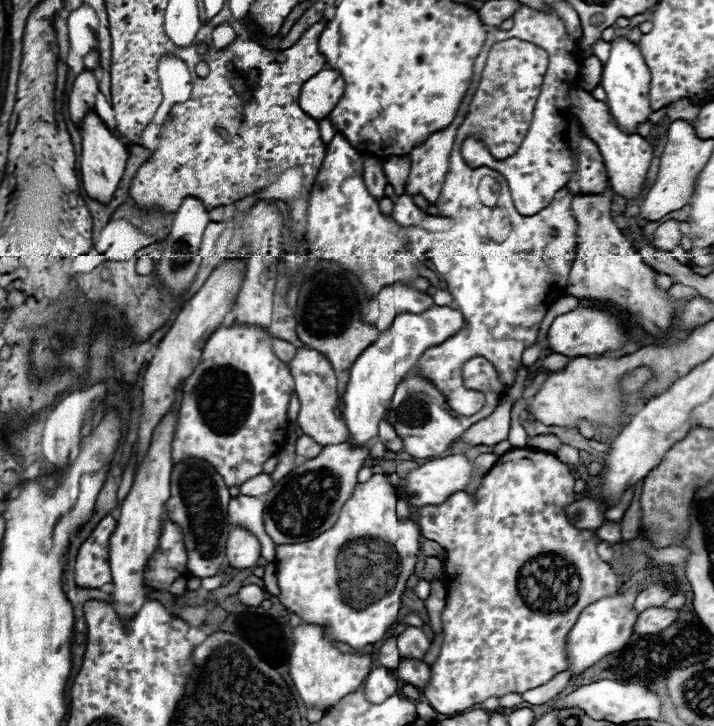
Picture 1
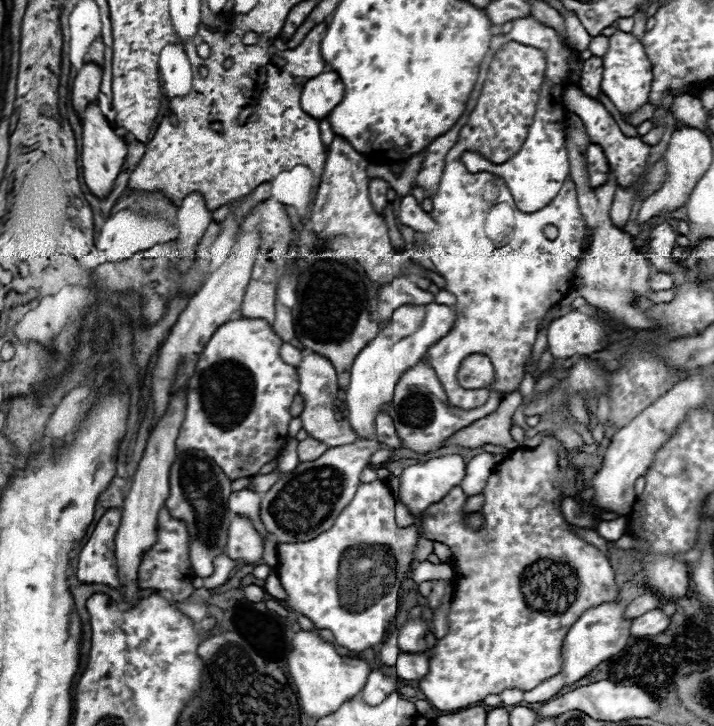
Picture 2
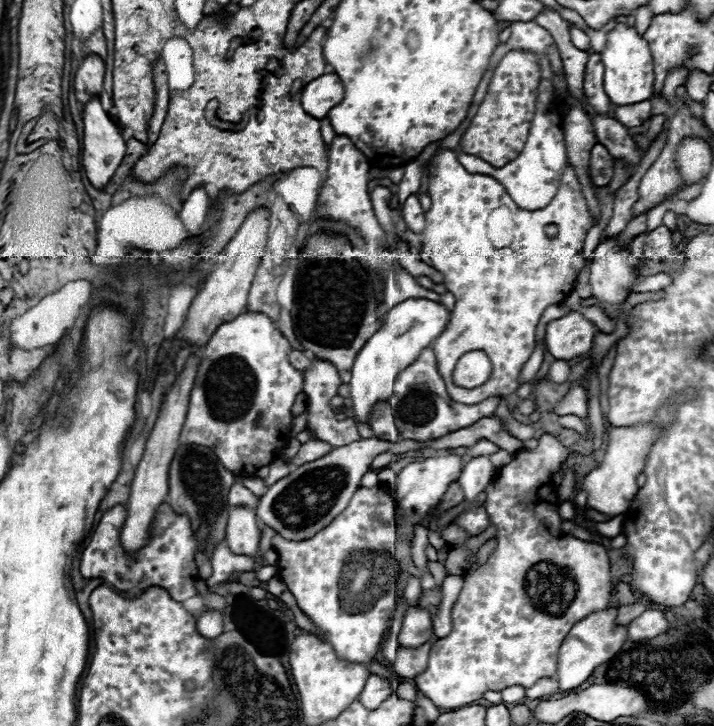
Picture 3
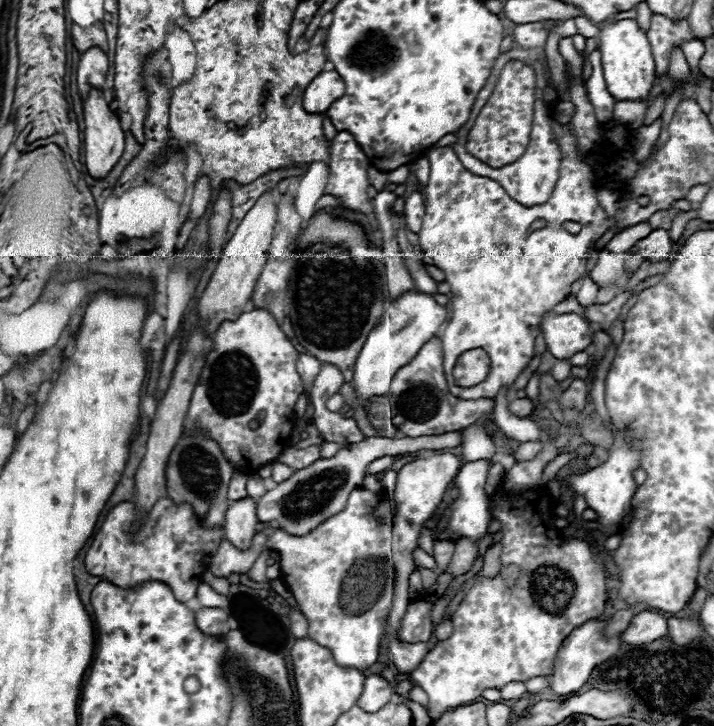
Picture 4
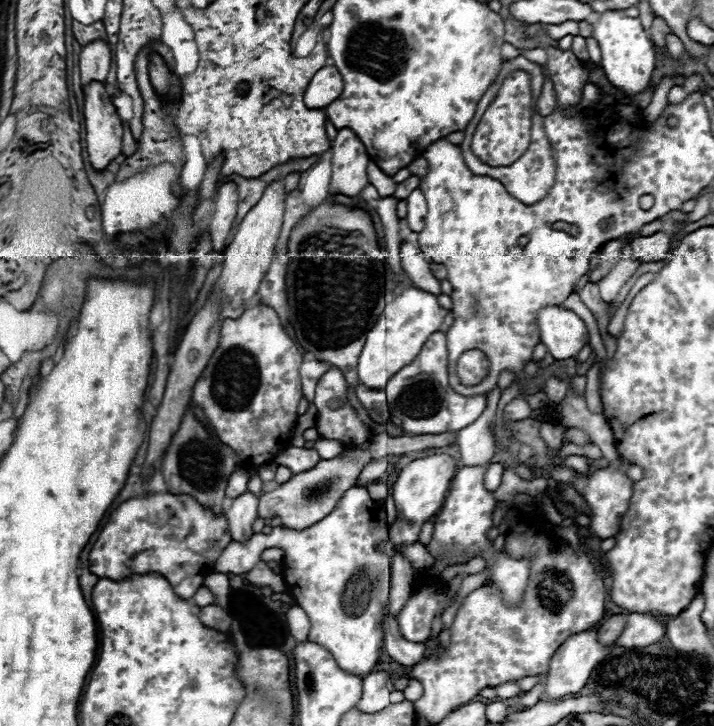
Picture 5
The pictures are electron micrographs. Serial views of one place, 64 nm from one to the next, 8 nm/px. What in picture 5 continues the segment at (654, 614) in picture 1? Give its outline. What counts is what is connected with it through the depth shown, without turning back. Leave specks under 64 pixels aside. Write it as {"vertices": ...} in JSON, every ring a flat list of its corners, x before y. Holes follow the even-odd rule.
{"vertices":[[628,614,628,624,624,632,616,640,616,646,624,648,644,648,648,644,656,644,666,634,666,628,660,620,646,614]]}

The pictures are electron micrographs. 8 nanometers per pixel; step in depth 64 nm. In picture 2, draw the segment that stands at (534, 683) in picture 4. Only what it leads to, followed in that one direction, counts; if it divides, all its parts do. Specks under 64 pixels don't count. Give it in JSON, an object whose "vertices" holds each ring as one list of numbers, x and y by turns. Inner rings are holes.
{"vertices":[[556,674,544,682,540,682,536,688,524,692,524,700,526,702,546,702,550,700,556,692,560,692,564,688,564,678,562,674]]}

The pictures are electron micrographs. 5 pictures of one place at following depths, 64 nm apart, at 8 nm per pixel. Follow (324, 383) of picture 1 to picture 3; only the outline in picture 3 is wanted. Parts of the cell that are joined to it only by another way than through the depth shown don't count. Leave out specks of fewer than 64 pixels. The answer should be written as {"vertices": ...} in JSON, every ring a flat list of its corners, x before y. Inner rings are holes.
{"vertices":[[314,358,314,366,304,374,304,388,302,388,302,392,306,394,308,412,310,412,308,428,312,428,322,442,328,442,332,446,346,446,346,444,352,444,356,440,362,440,358,430,356,430,356,422,352,418,338,420,336,414,330,408,330,400,336,396,336,390,338,390,340,384,342,384,342,380,340,380,340,374,338,374,336,366,328,364,326,360]]}

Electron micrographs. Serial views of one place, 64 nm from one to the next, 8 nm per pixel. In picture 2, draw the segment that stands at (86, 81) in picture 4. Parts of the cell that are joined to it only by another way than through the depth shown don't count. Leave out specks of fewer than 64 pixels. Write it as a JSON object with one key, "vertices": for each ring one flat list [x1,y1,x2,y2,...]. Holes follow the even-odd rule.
{"vertices":[[86,62,82,70,76,74,72,84,72,104,78,110,78,114,98,98,100,82,102,82,102,68,94,62]]}

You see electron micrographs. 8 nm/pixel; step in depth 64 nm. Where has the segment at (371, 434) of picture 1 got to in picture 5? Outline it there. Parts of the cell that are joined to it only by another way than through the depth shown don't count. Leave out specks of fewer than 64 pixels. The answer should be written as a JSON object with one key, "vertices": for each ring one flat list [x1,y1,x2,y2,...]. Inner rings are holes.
{"vertices":[[416,286,402,288,396,294,396,298,384,306,384,312,378,316,374,328,366,336,366,344,362,348,362,354,360,354,358,366,356,366,360,384,366,384,368,388,384,390,386,382,400,368,410,364,420,354,428,336,440,330,446,314,448,312,444,308,440,308,434,294,424,292]]}

